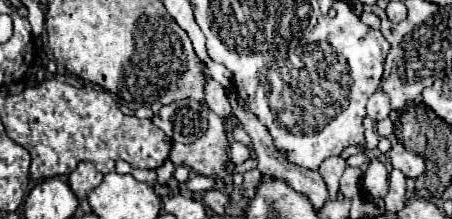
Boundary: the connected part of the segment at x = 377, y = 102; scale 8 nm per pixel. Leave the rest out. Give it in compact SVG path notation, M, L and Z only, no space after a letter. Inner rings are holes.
M376 90L370 100L368 100L368 106L366 106L366 116L372 120L372 122L380 122L384 118L388 118L390 114L390 102L386 100L386 94L382 90Z

